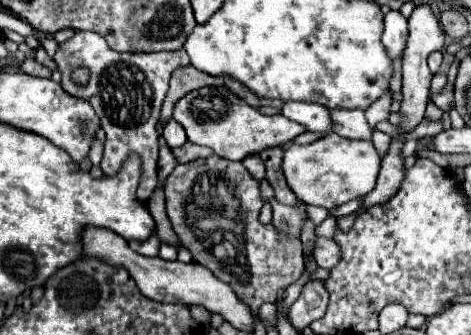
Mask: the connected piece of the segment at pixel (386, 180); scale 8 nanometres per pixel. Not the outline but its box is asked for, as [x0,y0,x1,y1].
[364,138,404,208]

